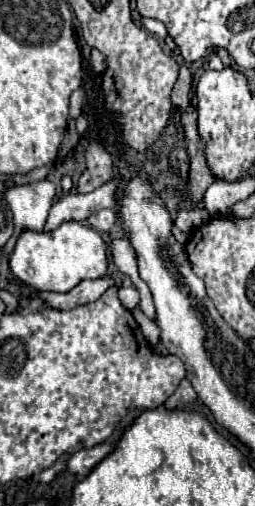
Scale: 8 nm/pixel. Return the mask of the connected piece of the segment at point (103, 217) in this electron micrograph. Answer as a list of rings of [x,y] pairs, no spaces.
[[[99,210],[87,218],[87,224],[99,232],[107,232],[117,220],[115,210]]]

